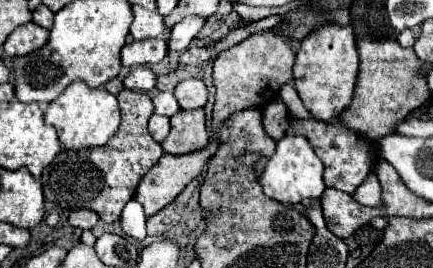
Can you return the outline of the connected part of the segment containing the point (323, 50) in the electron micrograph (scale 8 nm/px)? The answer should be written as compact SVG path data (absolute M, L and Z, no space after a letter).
M328 23L302 39L294 63L294 87L314 119L332 121L350 105L356 87L356 75L358 51L352 27L338 27Z

